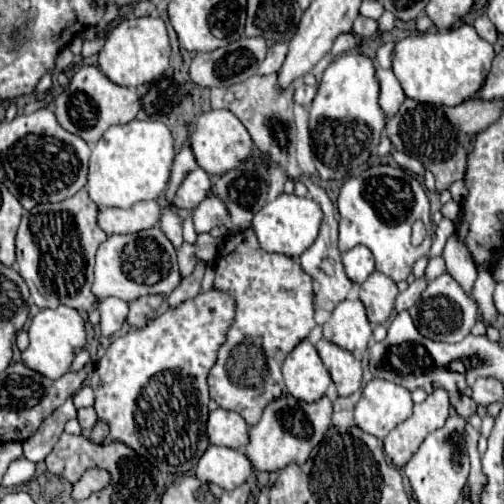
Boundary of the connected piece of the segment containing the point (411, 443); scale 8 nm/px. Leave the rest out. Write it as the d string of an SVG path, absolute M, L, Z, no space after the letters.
M435 389L423 403L413 407L413 415L397 425L385 437L385 453L395 467L407 465L413 453L419 449L423 439L435 429L445 425L449 417L449 395L445 389Z

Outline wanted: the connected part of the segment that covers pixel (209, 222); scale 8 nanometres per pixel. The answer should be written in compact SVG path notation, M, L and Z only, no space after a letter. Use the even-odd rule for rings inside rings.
M207 197L199 207L197 207L197 217L195 219L195 229L197 233L209 233L213 227L219 225L229 225L229 213L227 207L219 197Z

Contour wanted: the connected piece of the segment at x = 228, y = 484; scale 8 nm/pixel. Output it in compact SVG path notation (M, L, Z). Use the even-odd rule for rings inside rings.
M211 445L197 463L195 475L203 483L215 483L223 489L235 489L251 475L249 459L235 449Z

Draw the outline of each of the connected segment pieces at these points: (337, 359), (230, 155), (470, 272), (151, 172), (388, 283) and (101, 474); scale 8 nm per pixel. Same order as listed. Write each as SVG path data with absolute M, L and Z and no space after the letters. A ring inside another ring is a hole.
M321 339L317 345L319 357L323 361L323 365L327 367L335 387L337 387L337 395L339 397L347 397L351 393L355 393L359 389L359 379L363 369L359 367L359 361L345 349Z
M227 109L207 111L197 119L197 127L191 131L191 149L199 167L203 167L209 175L223 175L237 165L241 165L253 151L251 135L245 125Z
M453 233L443 249L443 259L447 263L447 269L451 273L451 277L469 293L475 277L477 277L477 269L475 269L475 261L471 259L465 243L459 239L457 233Z
M133 119L127 125L115 125L95 143L89 159L89 197L99 207L129 209L137 201L157 199L169 181L171 163L175 157L173 135L161 121Z
M379 271L367 277L367 281L361 285L361 301L367 309L367 319L371 325L385 323L391 317L395 297L397 285L389 277L383 277Z
M93 467L93 469L89 469L89 471L83 473L83 477L79 479L79 483L73 485L73 499L77 499L77 501L87 499L91 493L97 493L97 491L105 489L109 483L111 483L109 471Z

